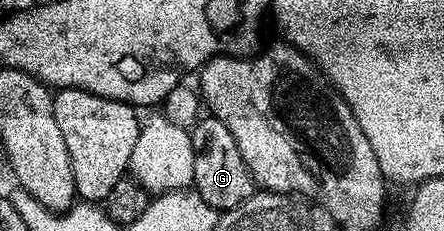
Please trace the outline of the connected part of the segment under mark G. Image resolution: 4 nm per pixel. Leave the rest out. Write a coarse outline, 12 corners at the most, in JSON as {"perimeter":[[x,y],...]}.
{"perimeter":[[226,123],[190,132],[192,185],[217,211],[250,199],[254,182]]}

